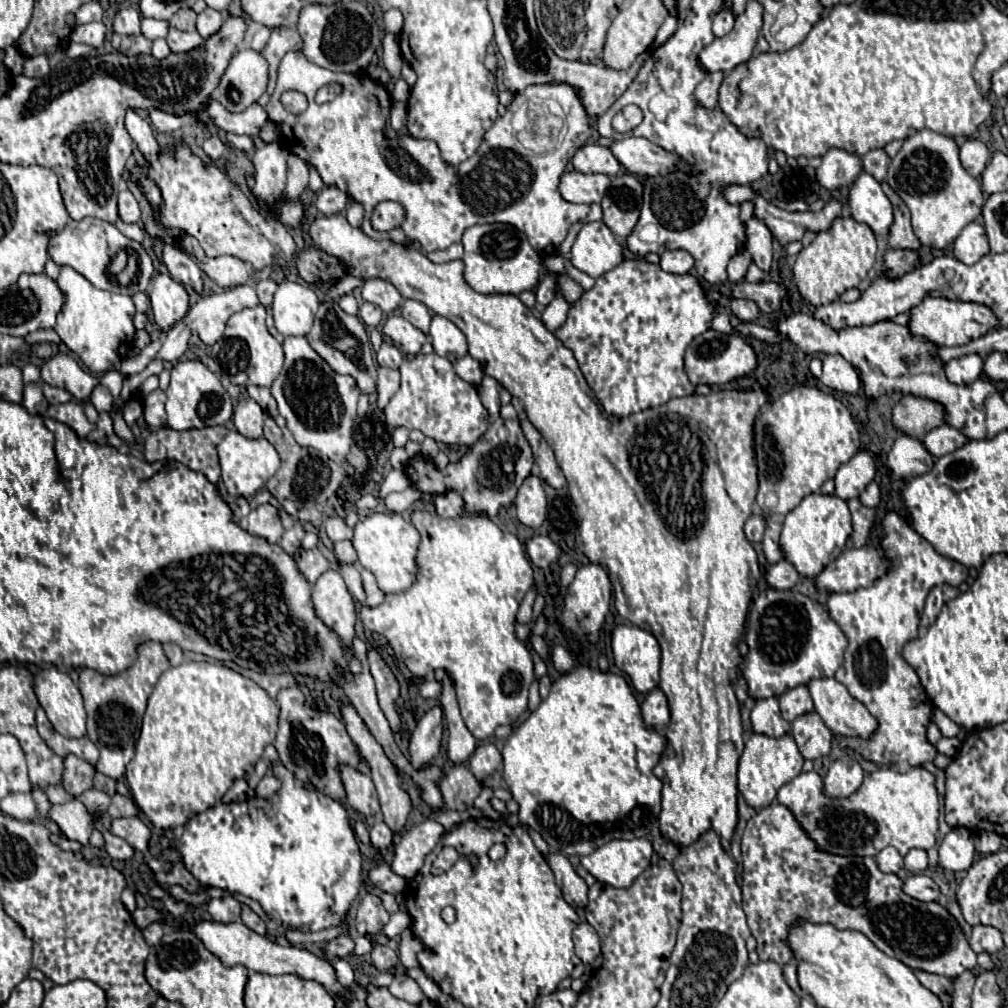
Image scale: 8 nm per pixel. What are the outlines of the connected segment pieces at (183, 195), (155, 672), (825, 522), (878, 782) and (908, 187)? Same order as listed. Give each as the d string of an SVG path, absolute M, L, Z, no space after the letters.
M185 143L177 149L161 151L159 159L149 163L149 175L163 193L161 227L177 227L181 233L197 237L207 257L233 255L251 263L255 269L267 267L269 257L271 263L279 265L295 257L295 241L279 219L255 211L225 173L215 165L205 165Z
M149 641L139 647L137 661L123 673L115 677L105 677L93 669L83 669L79 673L79 691L85 701L87 711L87 737L97 745L101 757L97 761L97 771L119 779L125 773L127 763L135 755L135 741L139 739L141 719L145 713L147 699L153 691L155 681L161 677L165 669L169 669L169 661L161 649L161 643Z
M811 493L793 511L785 515L781 531L781 549L785 553L785 559L791 561L803 577L813 579L841 555L851 533L853 527L847 503L837 495Z
M881 767L867 775L859 791L847 799L823 795L823 779L815 771L807 771L785 783L777 799L793 811L807 835L827 853L875 857L881 849L891 845L901 855L907 855L907 851L915 847L931 849L937 841L939 795L935 789L935 775L925 767L913 767L907 773Z
M927 129L905 139L901 151L889 165L887 183L909 207L913 231L921 245L931 249L953 245L963 227L979 217L985 203L979 181L961 167L957 143L951 137Z

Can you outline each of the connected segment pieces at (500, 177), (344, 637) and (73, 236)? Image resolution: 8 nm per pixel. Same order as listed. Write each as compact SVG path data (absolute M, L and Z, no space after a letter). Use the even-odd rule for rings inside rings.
M291 51L283 57L281 65L279 65L279 77L277 77L277 87L275 93L271 95L271 101L267 105L267 113L269 119L277 125L289 125L293 131L293 137L301 143L297 145L295 151L305 163L311 163L317 167L321 179L325 185L335 185L345 193L353 193L353 201L359 201L365 209L365 219L361 223L361 231L365 235L369 235L371 239L391 239L397 241L397 231L399 231L399 241L417 241L421 243L421 249L424 251L437 251L437 249L447 249L453 243L461 243L461 235L467 227L477 225L477 223L509 223L515 225L519 231L523 231L527 235L527 239L531 241L531 247L537 253L547 253L547 255L555 255L559 245L565 241L567 231L573 223L577 221L585 221L587 213L589 213L589 205L577 205L577 203L569 203L561 197L559 193L559 179L565 173L567 163L571 161L573 153L585 145L585 141L591 137L593 133L593 125L591 119L587 117L587 111L583 109L583 103L579 101L579 91L571 85L563 85L563 83L551 83L551 85L531 85L527 87L523 93L517 95L515 103L511 107L507 107L507 117L509 117L509 135L511 135L511 115L513 109L517 109L515 105L539 97L539 99L553 99L559 101L563 113L565 113L565 125L567 125L567 133L563 143L549 153L537 155L533 151L523 149L523 145L517 143L505 143L507 139L507 121L495 121L493 127L485 133L485 137L489 137L489 143L483 137L481 147L477 149L477 153L467 159L461 167L453 167L447 165L441 155L439 155L439 147L433 141L426 139L415 139L411 135L405 135L405 145L393 145L391 139L385 137L385 125L388 120L389 113L387 109L381 105L381 99L377 97L377 93L387 93L381 85L377 85L375 81L371 81L367 75L359 77L359 75L351 75L351 73L333 73L329 69L323 69L311 61L305 59L305 55L301 51ZM329 83L339 83L343 87L343 91L329 103L315 103L315 93ZM283 91L301 91L307 95L309 99L309 107L301 113L301 115L293 115L289 113L279 97ZM379 201L399 201L405 207L405 221L397 231L387 231L387 233L379 233L371 227L369 217L373 207Z
M329 569L317 579L313 587L313 605L323 623L333 627L343 645L351 649L351 639L355 635L353 627L357 621L357 603L337 569Z
M83 217L81 221L73 221L69 219L69 223L65 225L63 231L53 233L49 237L49 257L57 263L57 265L69 265L73 267L77 273L81 273L85 279L89 279L95 287L99 289L107 289L107 291L117 291L117 283L107 275L107 265L111 263L111 259L115 257L115 253L119 249L133 249L137 253L137 263L139 263L139 271L137 271L137 279L131 281L131 293L135 291L145 291L147 283L153 275L153 263L151 257L147 255L147 251L143 249L143 245L131 241L129 237L125 237L115 225L95 219L95 217Z

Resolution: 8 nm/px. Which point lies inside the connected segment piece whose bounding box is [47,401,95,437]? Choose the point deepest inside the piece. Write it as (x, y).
(71, 413)

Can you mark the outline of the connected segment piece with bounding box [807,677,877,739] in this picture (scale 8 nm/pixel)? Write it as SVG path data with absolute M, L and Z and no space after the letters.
M811 679L807 683L807 689L813 697L815 711L835 735L867 739L877 729L875 717L867 711L863 703L855 701L849 695L847 687L841 685L837 679Z

